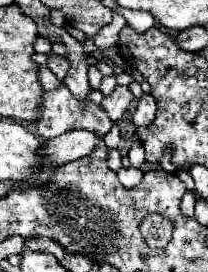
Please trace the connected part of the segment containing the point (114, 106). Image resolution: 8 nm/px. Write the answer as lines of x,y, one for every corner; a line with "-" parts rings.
117,85
115,91
109,97
103,99
101,109
107,111
107,115
111,117
111,121
121,121
127,115
127,111
131,109
133,101
135,101
135,97
133,97
131,89

